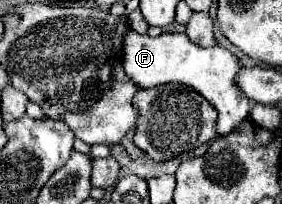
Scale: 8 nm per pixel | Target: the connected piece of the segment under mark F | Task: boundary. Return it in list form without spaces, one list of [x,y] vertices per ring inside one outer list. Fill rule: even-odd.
[[[130,31],[122,41],[122,67],[124,73],[144,89],[164,83],[184,83],[196,89],[218,111],[218,135],[228,135],[250,115],[250,101],[234,83],[234,77],[242,65],[228,49],[220,45],[202,49],[192,43],[186,33],[162,33],[158,37],[150,37]]]

